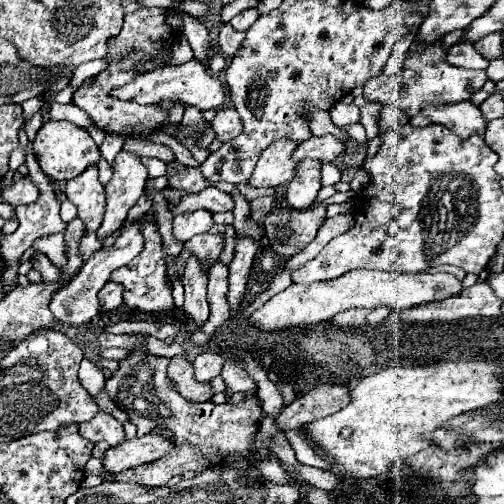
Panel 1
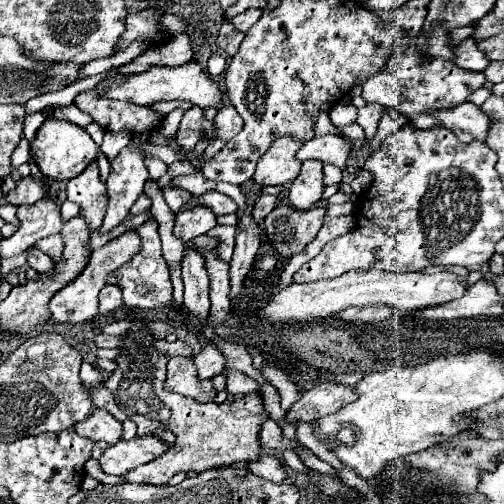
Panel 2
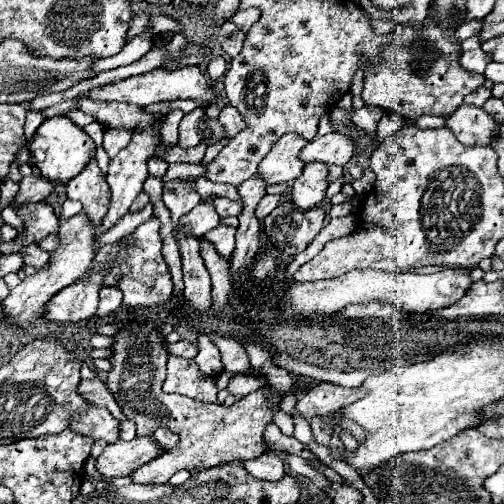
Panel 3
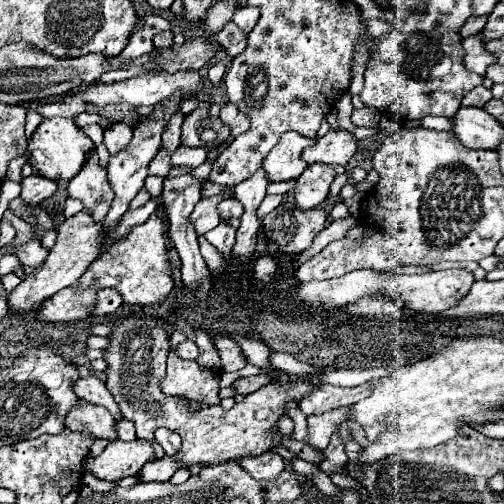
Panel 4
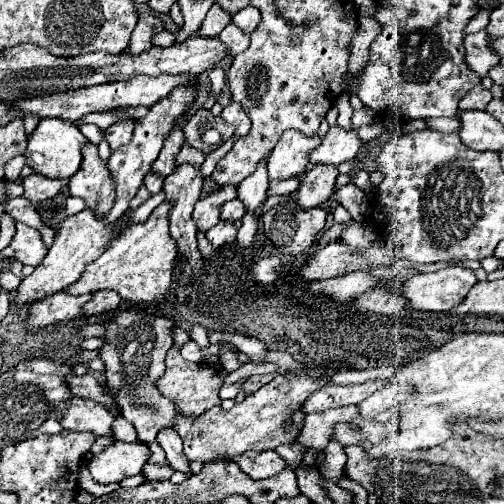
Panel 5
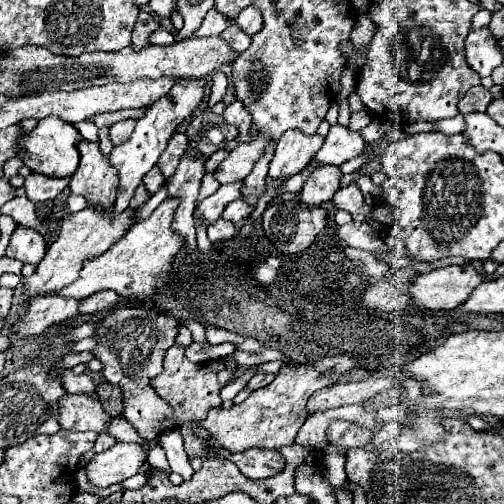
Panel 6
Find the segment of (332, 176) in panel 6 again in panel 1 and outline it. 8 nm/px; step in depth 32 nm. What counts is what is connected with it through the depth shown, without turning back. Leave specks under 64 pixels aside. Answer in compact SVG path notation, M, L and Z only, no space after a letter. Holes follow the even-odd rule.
M300 160L294 170L294 178L286 186L286 200L296 210L306 210L314 204L314 198L320 190L320 162L318 160Z

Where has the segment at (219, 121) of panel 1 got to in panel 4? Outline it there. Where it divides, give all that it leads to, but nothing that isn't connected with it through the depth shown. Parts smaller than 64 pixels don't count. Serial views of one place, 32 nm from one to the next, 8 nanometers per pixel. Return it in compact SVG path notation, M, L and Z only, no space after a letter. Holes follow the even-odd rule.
M226 104L220 110L220 120L224 126L230 128L230 136L236 138L240 132L248 130L248 118L234 106L234 104Z

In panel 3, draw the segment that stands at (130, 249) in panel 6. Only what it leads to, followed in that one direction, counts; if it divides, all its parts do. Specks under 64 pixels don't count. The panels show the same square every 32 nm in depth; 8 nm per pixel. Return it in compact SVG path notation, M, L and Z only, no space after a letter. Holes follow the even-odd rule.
M154 216L148 222L144 222L142 226L138 226L132 234L136 240L134 250L128 252L126 258L120 264L116 264L114 268L110 268L108 274L104 276L104 286L116 286L122 290L126 306L152 308L152 306L164 304L172 296L170 270L162 256L162 240L158 236L158 230L160 230L160 222Z

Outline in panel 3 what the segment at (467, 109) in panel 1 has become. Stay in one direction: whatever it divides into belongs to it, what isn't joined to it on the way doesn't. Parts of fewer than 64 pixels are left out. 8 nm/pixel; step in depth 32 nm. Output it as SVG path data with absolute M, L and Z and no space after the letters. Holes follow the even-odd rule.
M462 104L452 112L452 116L442 116L446 120L446 126L456 134L456 138L470 146L470 144L480 144L488 146L490 138L494 136L498 124L488 116L482 108L472 106L472 104Z

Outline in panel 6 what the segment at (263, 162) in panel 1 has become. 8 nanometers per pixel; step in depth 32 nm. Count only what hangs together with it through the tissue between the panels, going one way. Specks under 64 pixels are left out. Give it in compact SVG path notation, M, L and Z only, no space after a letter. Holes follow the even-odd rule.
M286 130L276 144L274 158L270 162L270 178L288 178L302 172L316 150L322 146L324 138L318 134L306 136L300 130Z

